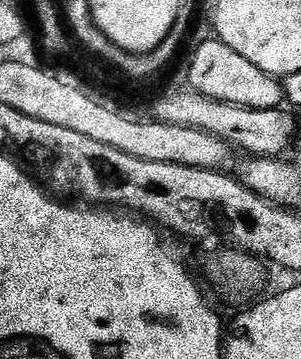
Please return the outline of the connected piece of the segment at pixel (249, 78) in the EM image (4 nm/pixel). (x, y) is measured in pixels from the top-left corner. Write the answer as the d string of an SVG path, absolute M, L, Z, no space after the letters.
M215 36L196 48L195 55L191 58L191 67L187 70L187 82L196 94L209 96L209 100L221 100L225 104L237 104L241 108L277 110L285 102L280 79L261 72L257 64L249 64L241 52L233 52L229 44L219 41Z

